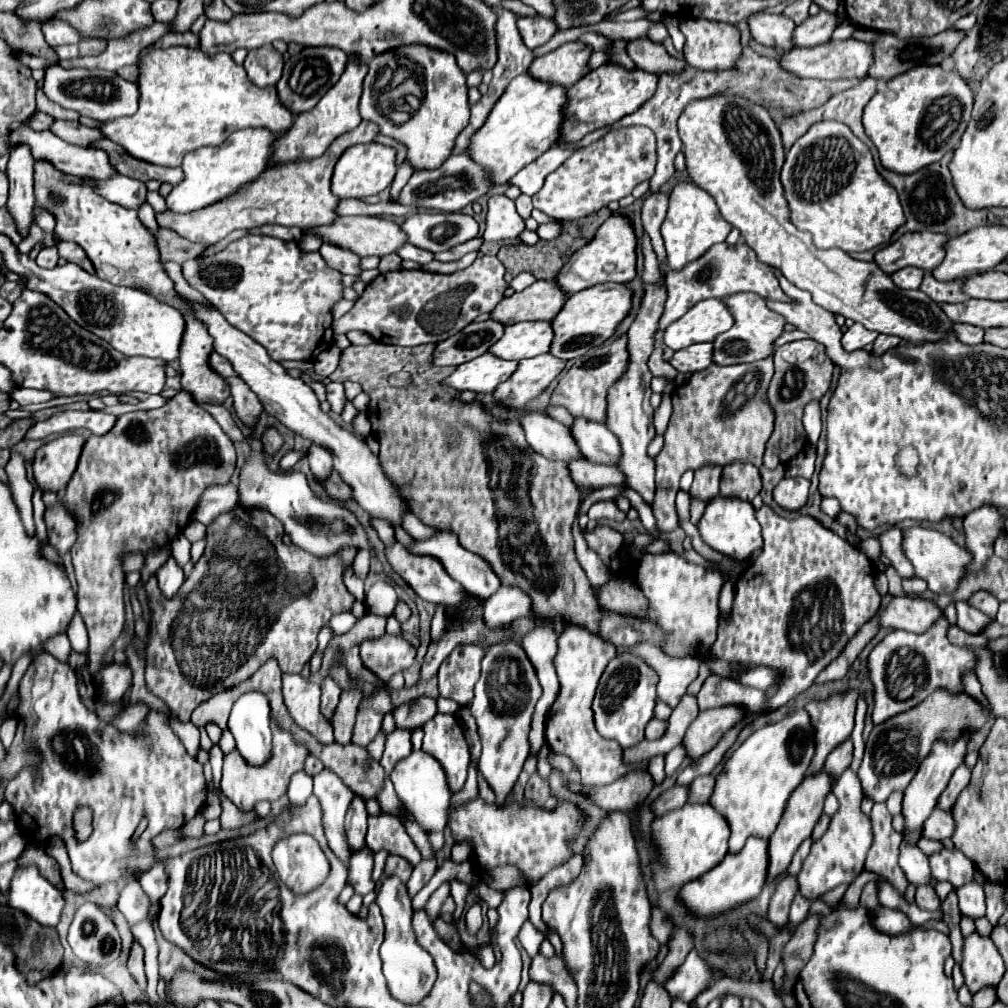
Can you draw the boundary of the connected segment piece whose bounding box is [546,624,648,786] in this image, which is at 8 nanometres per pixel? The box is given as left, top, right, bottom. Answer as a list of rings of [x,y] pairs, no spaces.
[[[568,626],[558,638],[558,654],[554,658],[556,674],[560,680],[560,694],[554,700],[548,712],[548,744],[552,752],[570,756],[581,775],[581,782],[587,786],[604,786],[624,776],[632,768],[646,768],[648,762],[640,762],[634,766],[622,764],[622,748],[618,742],[606,740],[598,734],[592,718],[592,700],[598,686],[598,680],[606,668],[606,664],[616,656],[616,646],[600,636],[592,634],[580,626]]]

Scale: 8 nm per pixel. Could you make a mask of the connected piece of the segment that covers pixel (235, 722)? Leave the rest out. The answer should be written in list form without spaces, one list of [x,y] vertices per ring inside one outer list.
[[[244,692],[232,708],[230,720],[228,720],[228,728],[236,740],[236,748],[240,750],[240,754],[250,762],[250,764],[262,764],[268,760],[270,750],[272,750],[272,732],[270,732],[270,704],[264,698],[262,692]]]

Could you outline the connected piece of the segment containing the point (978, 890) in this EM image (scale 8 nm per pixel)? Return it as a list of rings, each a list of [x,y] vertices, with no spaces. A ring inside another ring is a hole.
[[[968,882],[960,888],[956,888],[956,894],[958,894],[958,902],[960,902],[960,910],[964,916],[970,916],[970,918],[980,918],[984,916],[984,890],[980,884],[976,882]]]

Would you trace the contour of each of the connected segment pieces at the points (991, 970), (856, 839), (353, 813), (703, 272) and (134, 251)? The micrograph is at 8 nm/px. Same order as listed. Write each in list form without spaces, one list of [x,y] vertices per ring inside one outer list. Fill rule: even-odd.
[[[976,930],[964,938],[962,948],[962,974],[972,992],[978,992],[982,986],[998,984],[1006,966],[990,936],[982,936]]]
[[[846,770],[840,780],[834,786],[834,794],[838,798],[838,812],[830,818],[830,826],[826,830],[826,834],[816,840],[812,844],[812,852],[810,856],[804,860],[804,866],[798,874],[798,884],[800,884],[800,894],[804,894],[806,898],[816,898],[820,894],[824,894],[826,890],[836,886],[836,880],[830,882],[830,874],[834,872],[861,872],[864,870],[864,860],[868,856],[868,850],[872,846],[872,826],[870,826],[870,816],[866,816],[860,810],[860,802],[862,802],[862,786],[860,786],[860,778],[852,772]]]
[[[354,796],[350,802],[350,808],[346,812],[346,834],[350,840],[350,850],[358,850],[364,846],[366,838],[366,824],[368,824],[368,812],[366,802],[362,796]]]
[[[714,244],[710,250],[700,256],[698,260],[692,260],[682,270],[672,270],[666,274],[666,288],[668,288],[668,300],[664,306],[664,314],[660,318],[660,330],[666,330],[674,320],[678,320],[682,314],[686,314],[696,302],[704,298],[724,298],[734,292],[756,292],[764,300],[786,300],[790,298],[782,292],[780,282],[774,274],[774,268],[768,264],[760,264],[754,256],[754,250],[748,248],[748,244]]]
[[[36,160],[34,164],[34,218],[46,210],[56,218],[56,236],[66,242],[76,242],[88,254],[96,268],[96,276],[120,286],[136,286],[150,292],[156,298],[174,296],[174,282],[164,272],[158,260],[158,248],[152,232],[140,222],[134,210],[122,208],[102,198],[94,188],[94,178],[80,178],[80,184],[66,182],[68,174],[58,170],[48,160]]]

